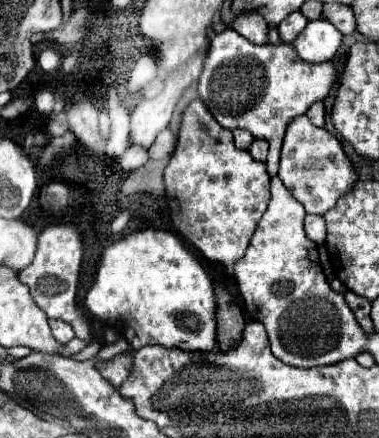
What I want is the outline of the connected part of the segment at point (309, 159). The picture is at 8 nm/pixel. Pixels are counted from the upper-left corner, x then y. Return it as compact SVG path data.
M306 115L296 117L286 129L278 177L282 179L286 189L304 205L306 213L316 215L330 211L338 203L338 199L350 193L358 183L358 173L348 159L342 143L326 129L316 127Z

